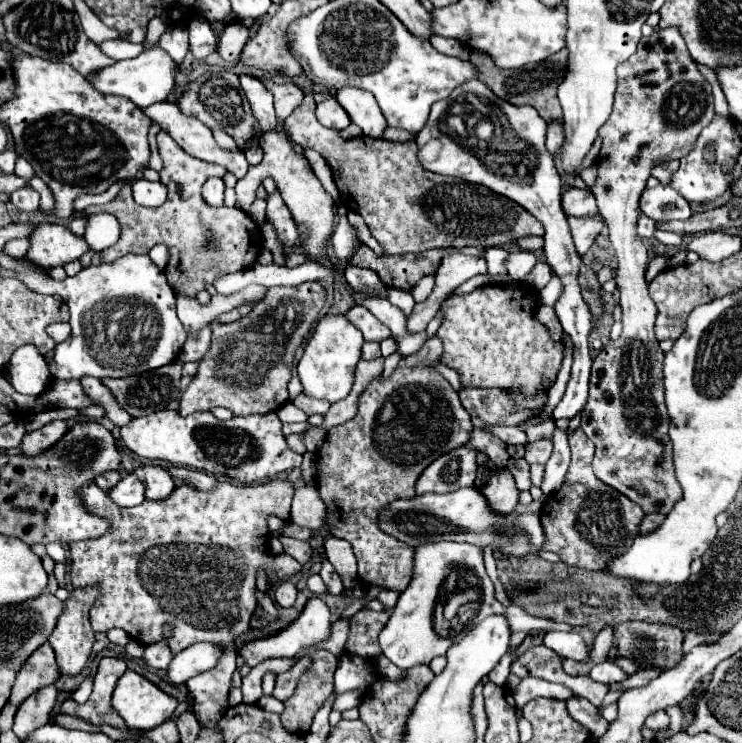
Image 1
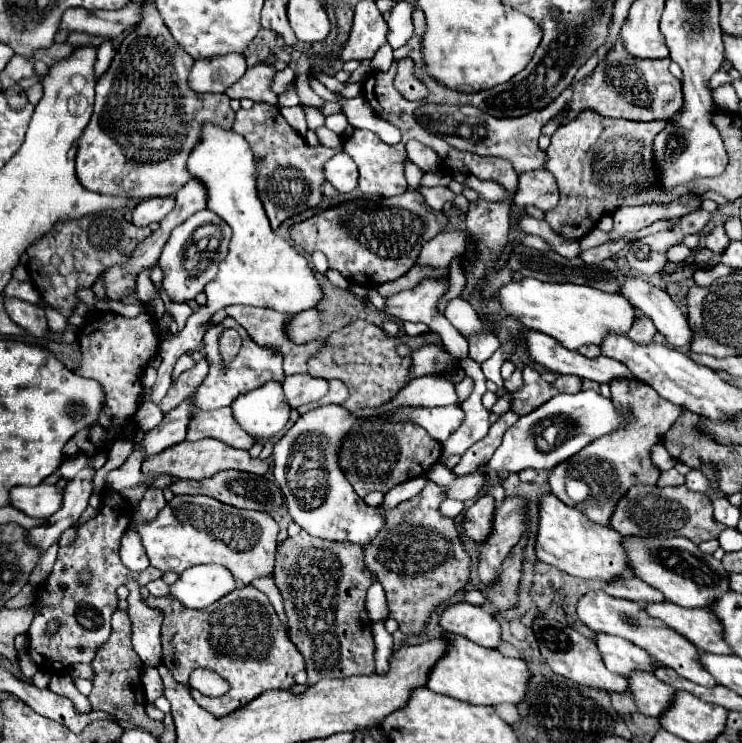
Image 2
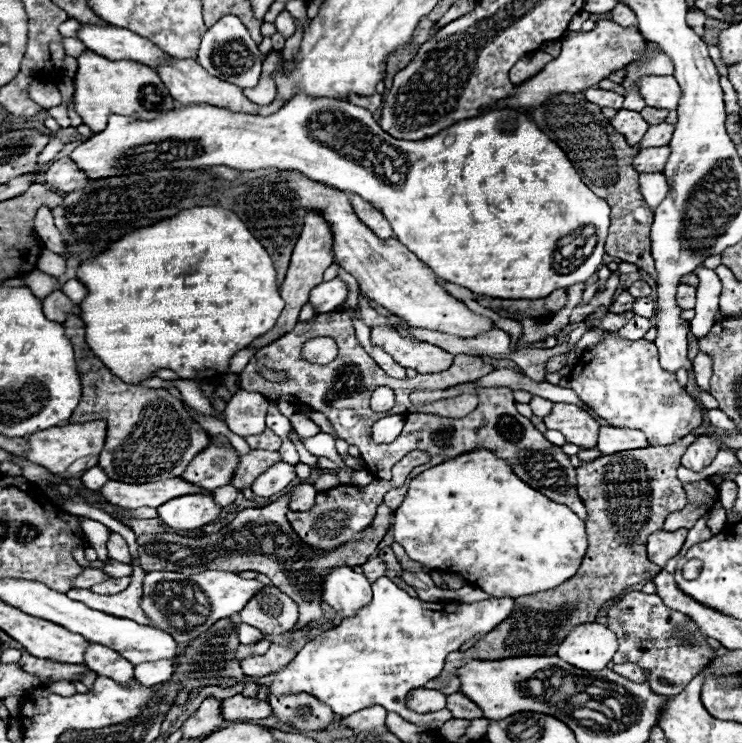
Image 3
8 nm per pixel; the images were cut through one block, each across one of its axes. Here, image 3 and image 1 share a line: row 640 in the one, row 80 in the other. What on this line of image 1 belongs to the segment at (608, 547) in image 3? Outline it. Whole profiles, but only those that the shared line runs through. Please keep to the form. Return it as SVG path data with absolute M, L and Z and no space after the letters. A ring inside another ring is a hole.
M476 50L472 52L470 62L474 64L474 68L478 72L478 80L484 82L498 98L502 98L514 106L524 106L524 104L534 106L544 120L562 120L560 104L556 98L556 88L564 76L564 68L560 68L560 52L554 58L548 58L544 62L530 64L530 66L518 68L518 70L500 70L494 66L490 56L486 56L484 52L476 52Z

